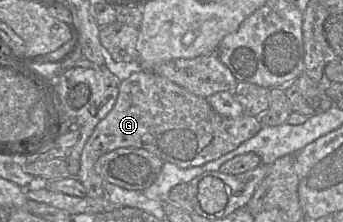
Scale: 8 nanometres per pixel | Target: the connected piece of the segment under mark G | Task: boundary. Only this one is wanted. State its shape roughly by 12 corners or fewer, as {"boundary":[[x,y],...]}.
{"boundary":[[151,70],[121,81],[81,153],[77,179],[95,164],[142,148],[179,168],[236,149],[259,117],[223,116]]}

